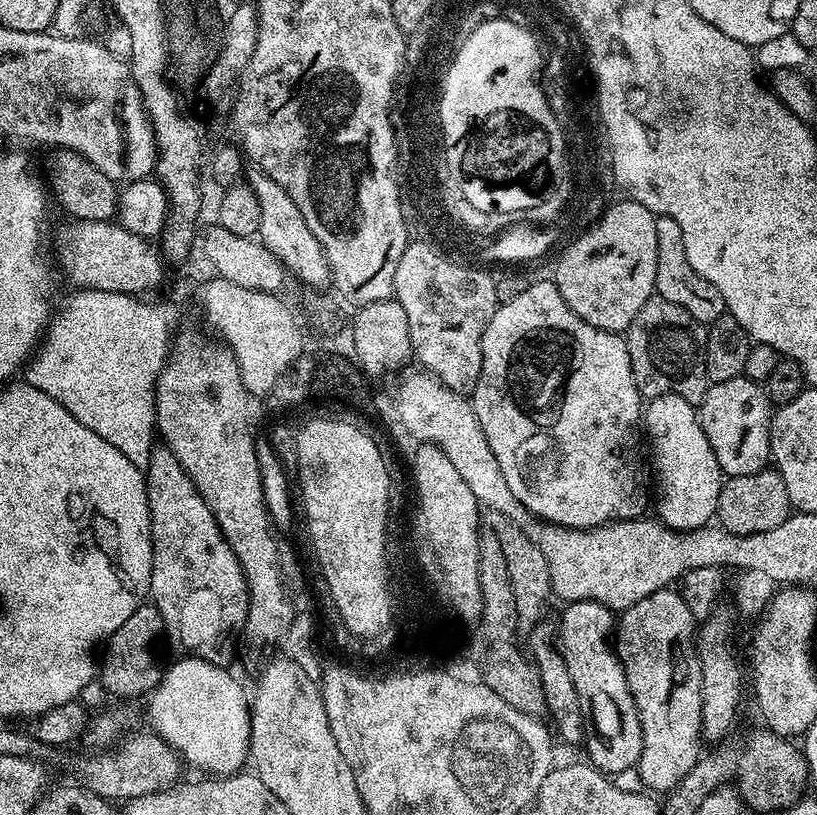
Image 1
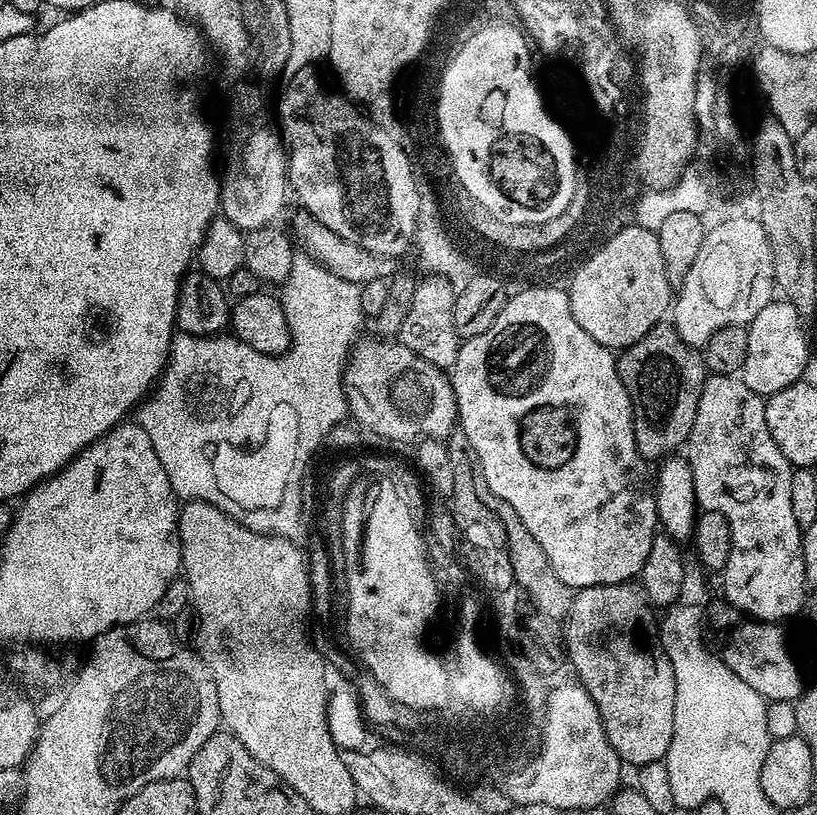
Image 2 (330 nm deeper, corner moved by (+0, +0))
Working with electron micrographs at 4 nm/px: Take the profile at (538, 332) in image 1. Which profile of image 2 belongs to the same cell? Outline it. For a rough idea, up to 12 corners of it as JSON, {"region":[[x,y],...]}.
{"region":[[567,294],[463,341],[459,431],[573,590],[658,534],[613,349]]}

